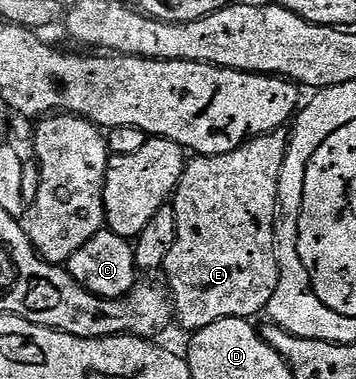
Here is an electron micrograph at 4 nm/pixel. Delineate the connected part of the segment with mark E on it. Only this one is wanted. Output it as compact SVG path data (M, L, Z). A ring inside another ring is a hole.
M284 131L255 136L231 154L194 155L186 163L185 173L171 197L175 210L175 242L165 259L163 275L169 279L168 291L176 323L195 333L211 322L223 318L253 318L256 312L274 303L273 295L281 281L277 263L277 230L279 223L279 178L289 149Z

